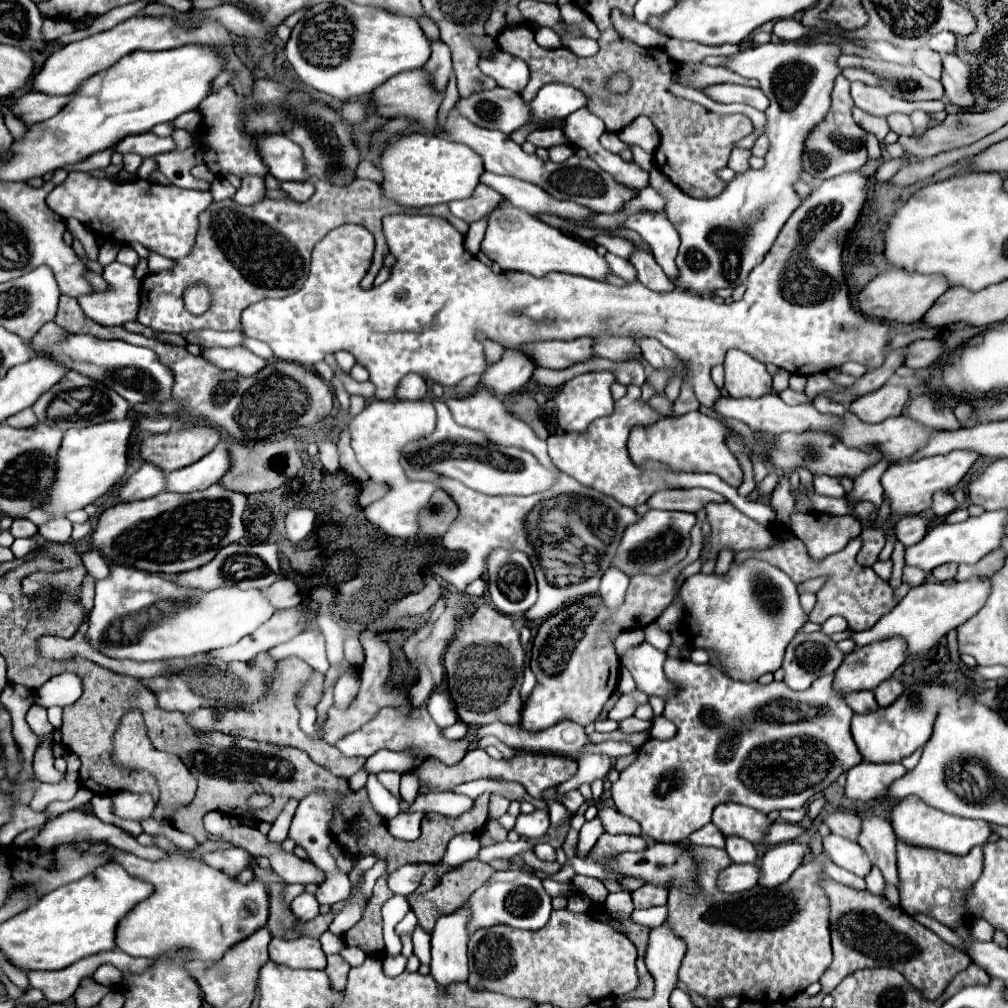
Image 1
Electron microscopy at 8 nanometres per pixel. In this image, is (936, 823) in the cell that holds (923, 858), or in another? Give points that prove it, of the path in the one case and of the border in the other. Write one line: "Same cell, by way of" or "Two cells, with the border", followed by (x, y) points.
Two cells, with the border (896, 842), (959, 856), (967, 855), (975, 846), (983, 845)

